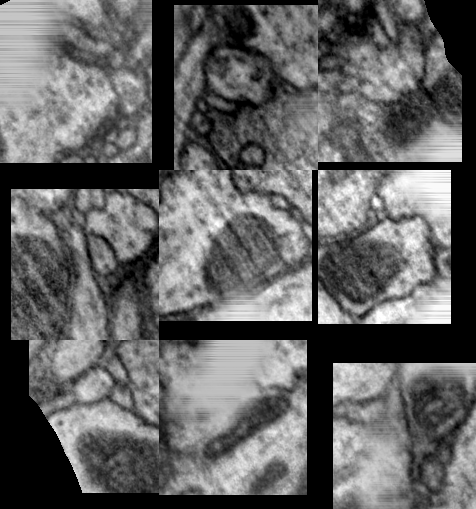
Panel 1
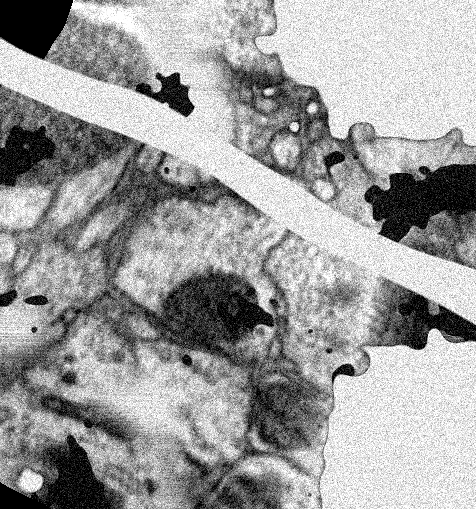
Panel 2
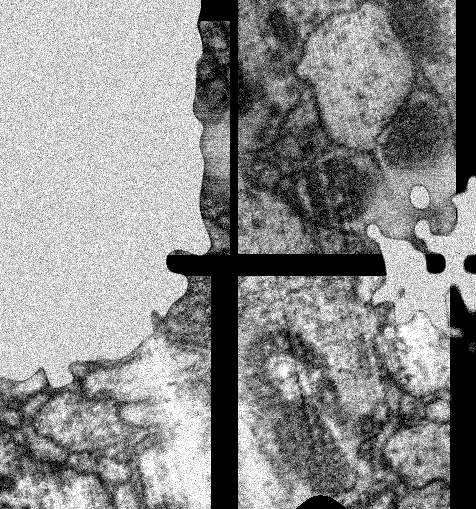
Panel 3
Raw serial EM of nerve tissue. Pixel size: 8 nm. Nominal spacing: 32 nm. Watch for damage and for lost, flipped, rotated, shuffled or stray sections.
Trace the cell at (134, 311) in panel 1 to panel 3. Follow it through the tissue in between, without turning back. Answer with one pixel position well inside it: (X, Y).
(145, 413)

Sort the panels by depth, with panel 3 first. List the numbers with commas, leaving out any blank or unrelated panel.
3, 2, 1

